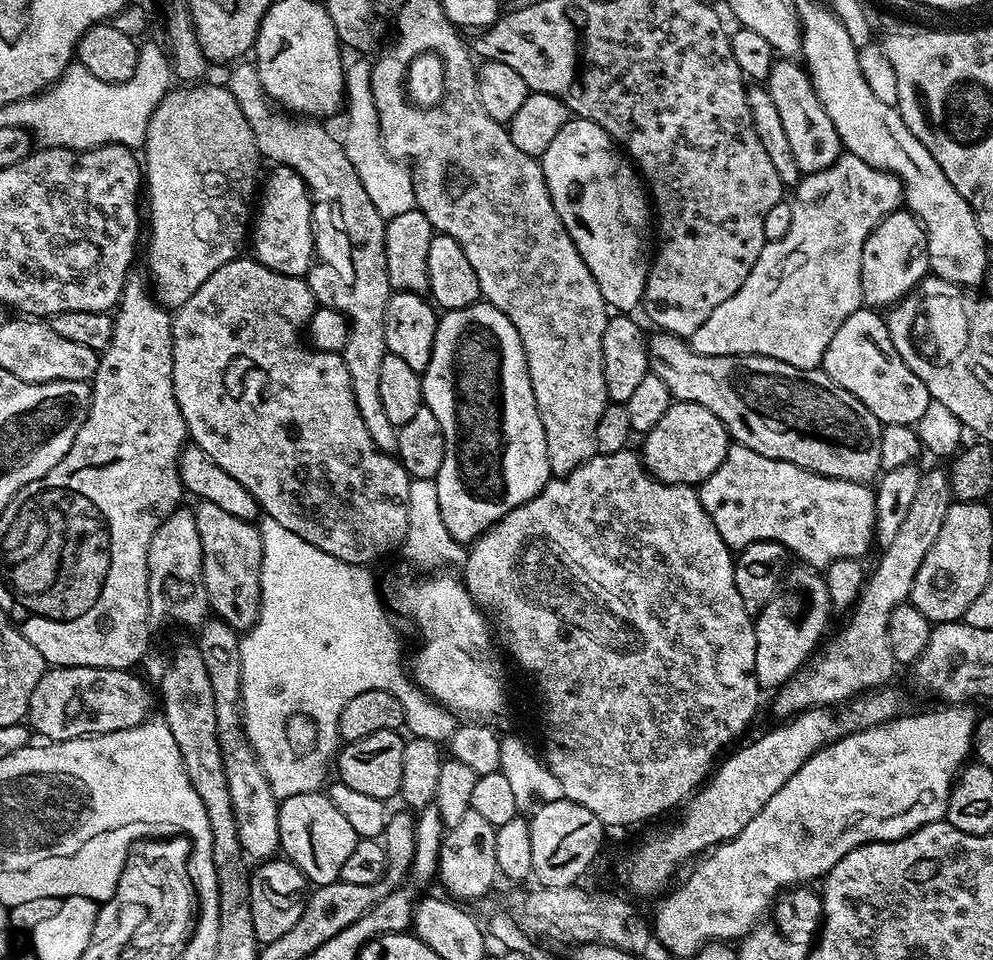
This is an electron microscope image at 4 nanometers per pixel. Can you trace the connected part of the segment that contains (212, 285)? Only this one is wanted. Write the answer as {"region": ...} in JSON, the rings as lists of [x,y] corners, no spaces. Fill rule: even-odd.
{"region":[[[255,258],[244,259],[231,260],[226,262],[226,266],[214,270],[214,274],[210,274],[210,278],[202,282],[202,286],[198,286],[193,296],[175,313],[172,322],[174,398],[178,402],[178,410],[182,410],[191,443],[200,447],[226,474],[240,482],[257,500],[259,511],[264,516],[274,518],[278,526],[286,526],[286,530],[298,534],[298,538],[310,542],[310,546],[318,546],[318,550],[326,550],[326,554],[342,562],[357,566],[371,565],[371,560],[380,560],[395,548],[397,551],[408,533],[408,471],[393,453],[383,452],[374,446],[374,438],[370,438],[366,422],[362,422],[362,414],[358,414],[358,402],[354,402],[354,390],[350,386],[350,370],[346,370],[343,355],[317,352],[311,346],[303,348],[300,345],[300,336],[302,340],[306,326],[312,321],[318,307],[312,291],[308,289],[307,279],[278,274]]]}

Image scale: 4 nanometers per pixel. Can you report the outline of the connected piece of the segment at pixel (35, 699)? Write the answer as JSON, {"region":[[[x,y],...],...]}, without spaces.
{"region":[[[55,666],[49,667],[42,674],[42,678],[38,678],[38,686],[34,686],[34,694],[30,694],[30,706],[28,707],[28,714],[26,717],[27,723],[30,725],[31,731],[36,732],[48,742],[55,742],[58,740],[73,740],[79,736],[101,736],[107,732],[117,732],[118,730],[130,730],[143,724],[145,720],[153,715],[152,710],[152,696],[154,700],[154,692],[148,689],[148,684],[140,676],[135,676],[135,671],[126,668],[95,668],[94,666],[66,666],[65,668],[57,668]]]}

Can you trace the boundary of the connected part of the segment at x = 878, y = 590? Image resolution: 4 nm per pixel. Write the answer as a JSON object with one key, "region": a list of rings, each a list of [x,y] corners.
{"region":[[[943,467],[932,468],[929,472],[927,469],[921,475],[914,502],[899,527],[894,542],[882,549],[876,569],[873,572],[871,569],[870,575],[865,579],[864,588],[850,609],[852,617],[849,618],[848,625],[834,640],[829,639],[823,645],[824,653],[822,648],[811,663],[801,668],[775,693],[776,701],[772,708],[780,718],[791,718],[798,712],[805,712],[807,708],[843,704],[853,696],[883,688],[891,681],[888,679],[898,671],[898,665],[890,650],[888,637],[890,610],[911,597],[914,574],[918,572],[918,566],[922,566],[922,558],[926,558],[930,546],[934,546],[934,542],[940,537],[946,510],[952,503],[954,497],[947,471]]]}

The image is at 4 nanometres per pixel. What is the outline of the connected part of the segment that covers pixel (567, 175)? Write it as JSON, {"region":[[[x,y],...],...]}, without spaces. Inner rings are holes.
{"region":[[[569,118],[562,130],[554,134],[554,142],[546,146],[539,161],[554,210],[558,210],[562,226],[566,226],[578,254],[582,254],[582,262],[586,262],[590,274],[594,274],[594,282],[598,282],[609,309],[620,314],[631,313],[631,308],[639,309],[644,298],[650,257],[654,252],[654,212],[645,181],[631,159],[621,151],[612,135],[602,130],[602,126],[589,120]]]}

